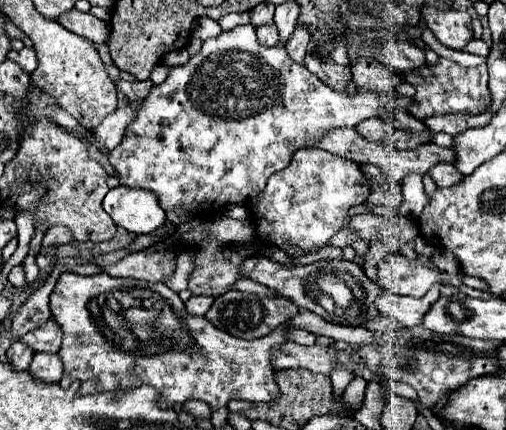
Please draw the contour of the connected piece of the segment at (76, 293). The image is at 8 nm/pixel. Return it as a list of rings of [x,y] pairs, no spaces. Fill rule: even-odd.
[[[64,272],[58,278],[58,284],[50,296],[50,312],[52,312],[52,320],[60,326],[62,330],[62,346],[58,350],[60,360],[64,362],[64,376],[60,380],[62,388],[68,388],[72,382],[80,382],[78,394],[92,394],[92,392],[126,392],[138,386],[152,386],[158,390],[160,394],[160,406],[162,408],[172,408],[172,404],[184,404],[186,400],[202,400],[206,402],[212,410],[226,406],[230,400],[244,400],[244,402],[270,402],[276,400],[280,390],[278,384],[274,380],[274,368],[272,368],[272,354],[288,340],[286,332],[292,328],[306,328],[314,334],[320,336],[328,336],[334,340],[344,340],[348,344],[372,344],[372,342],[380,342],[380,344],[388,344],[390,336],[388,334],[372,334],[366,328],[350,328],[350,326],[338,326],[332,322],[326,322],[324,318],[320,318],[314,312],[298,312],[290,322],[278,326],[278,330],[272,330],[266,338],[258,338],[258,340],[242,340],[242,338],[234,338],[232,334],[226,334],[222,330],[218,330],[212,322],[208,322],[206,318],[200,316],[192,316],[186,312],[184,302],[180,300],[180,296],[170,290],[166,284],[150,284],[150,282],[142,282],[142,280],[132,280],[132,278],[114,278],[110,274],[98,274],[98,276],[80,276],[74,272]],[[126,288],[148,288],[154,290],[158,294],[158,306],[148,310],[148,332],[146,336],[138,334],[134,324],[126,322],[126,314],[124,316],[124,324],[120,324],[120,314],[112,312],[108,308],[108,296],[112,292],[126,290]],[[126,328],[134,340],[120,340],[116,334]]]

